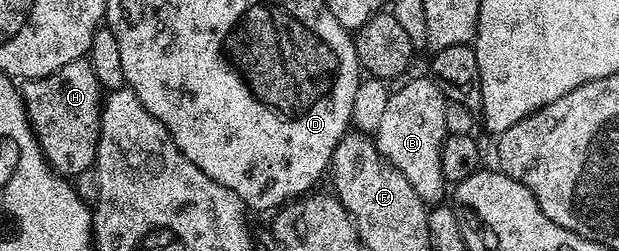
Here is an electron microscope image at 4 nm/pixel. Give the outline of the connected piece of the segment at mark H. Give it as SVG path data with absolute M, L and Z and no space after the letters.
M87 57L58 68L50 76L29 78L19 87L24 97L28 123L36 133L38 144L57 174L75 176L92 170L100 135L100 78Z

